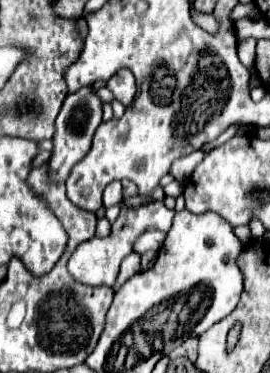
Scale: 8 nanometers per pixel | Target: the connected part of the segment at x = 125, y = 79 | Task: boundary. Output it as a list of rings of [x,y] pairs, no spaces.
[[[127,69],[119,71],[117,75],[113,75],[113,77],[107,81],[107,87],[113,91],[115,99],[117,99],[119,103],[123,103],[125,107],[135,99],[135,93],[137,93],[135,77],[133,77],[131,71],[127,71]]]

